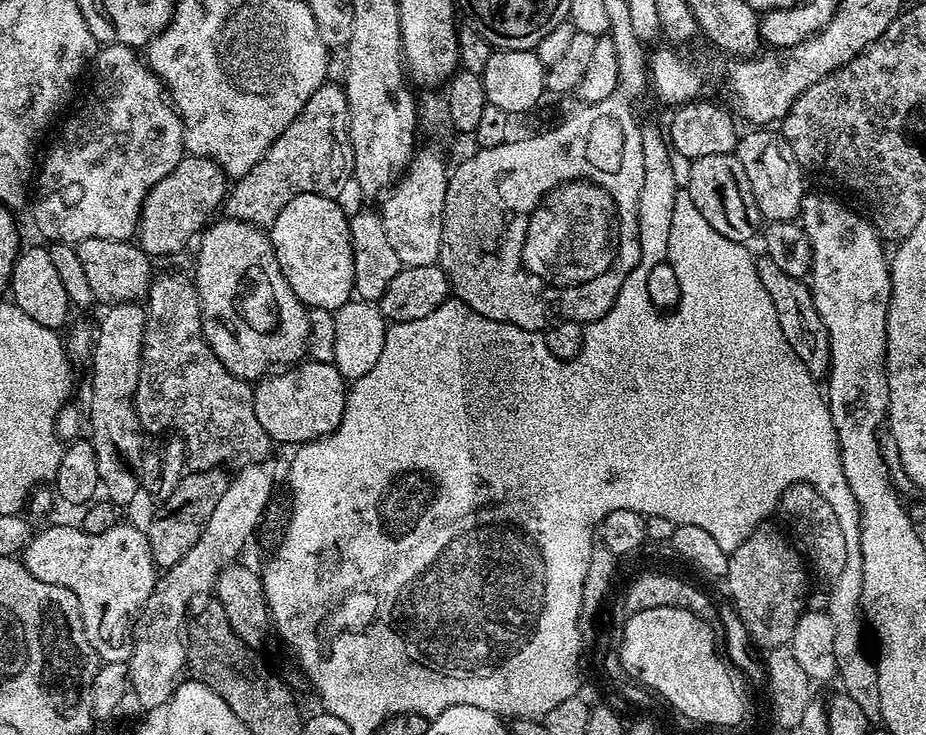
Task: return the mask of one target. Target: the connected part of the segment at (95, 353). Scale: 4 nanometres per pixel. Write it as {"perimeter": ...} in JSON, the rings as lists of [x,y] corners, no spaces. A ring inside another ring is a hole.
{"perimeter":[[[133,302],[131,304],[114,304],[107,309],[108,312],[100,320],[100,329],[97,327],[94,332],[94,339],[92,341],[92,350],[90,353],[90,365],[92,364],[92,389],[88,392],[88,414],[86,410],[86,428],[90,433],[90,439],[94,446],[94,459],[98,461],[98,478],[100,479],[100,488],[103,495],[107,499],[111,500],[113,504],[117,506],[125,506],[136,495],[141,495],[142,489],[140,486],[140,463],[144,457],[146,451],[146,445],[144,445],[144,439],[146,439],[146,433],[140,426],[140,419],[136,413],[136,391],[138,390],[138,378],[140,377],[140,367],[142,366],[142,350],[144,349],[144,331],[148,325],[148,314],[145,305],[140,302]]]}

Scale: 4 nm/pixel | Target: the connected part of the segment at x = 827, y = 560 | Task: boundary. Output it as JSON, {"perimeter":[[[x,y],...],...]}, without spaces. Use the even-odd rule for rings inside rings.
{"perimeter":[[[795,484],[780,495],[778,508],[781,513],[784,511],[784,516],[792,527],[791,535],[807,567],[813,573],[816,571],[822,579],[828,580],[827,582],[835,582],[842,574],[842,570],[848,568],[848,559],[846,558],[846,534],[842,534],[838,514],[834,514],[834,506],[830,506],[830,502],[822,498],[822,494],[814,485]]]}

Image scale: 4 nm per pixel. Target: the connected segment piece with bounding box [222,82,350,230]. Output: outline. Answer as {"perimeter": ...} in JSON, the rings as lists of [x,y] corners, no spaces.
{"perimeter":[[[325,82],[322,86],[318,86],[318,90],[314,90],[314,94],[310,94],[298,118],[294,118],[294,122],[290,122],[290,126],[282,130],[282,134],[268,147],[263,158],[231,185],[222,208],[223,211],[228,211],[225,213],[231,219],[244,220],[247,224],[268,230],[278,218],[278,214],[282,214],[282,206],[286,206],[286,202],[302,194],[339,197],[338,194],[343,190],[347,180],[349,183],[348,99],[341,85]]]}

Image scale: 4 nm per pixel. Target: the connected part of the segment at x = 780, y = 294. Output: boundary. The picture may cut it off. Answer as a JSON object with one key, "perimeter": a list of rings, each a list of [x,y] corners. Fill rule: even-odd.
{"perimeter":[[[766,254],[756,260],[756,269],[762,286],[766,286],[770,302],[774,302],[774,314],[778,314],[778,326],[786,342],[790,342],[790,350],[798,354],[798,358],[804,363],[806,370],[810,370],[812,376],[827,377],[828,371],[832,368],[830,338],[814,306],[811,287],[801,277],[785,274]]]}

